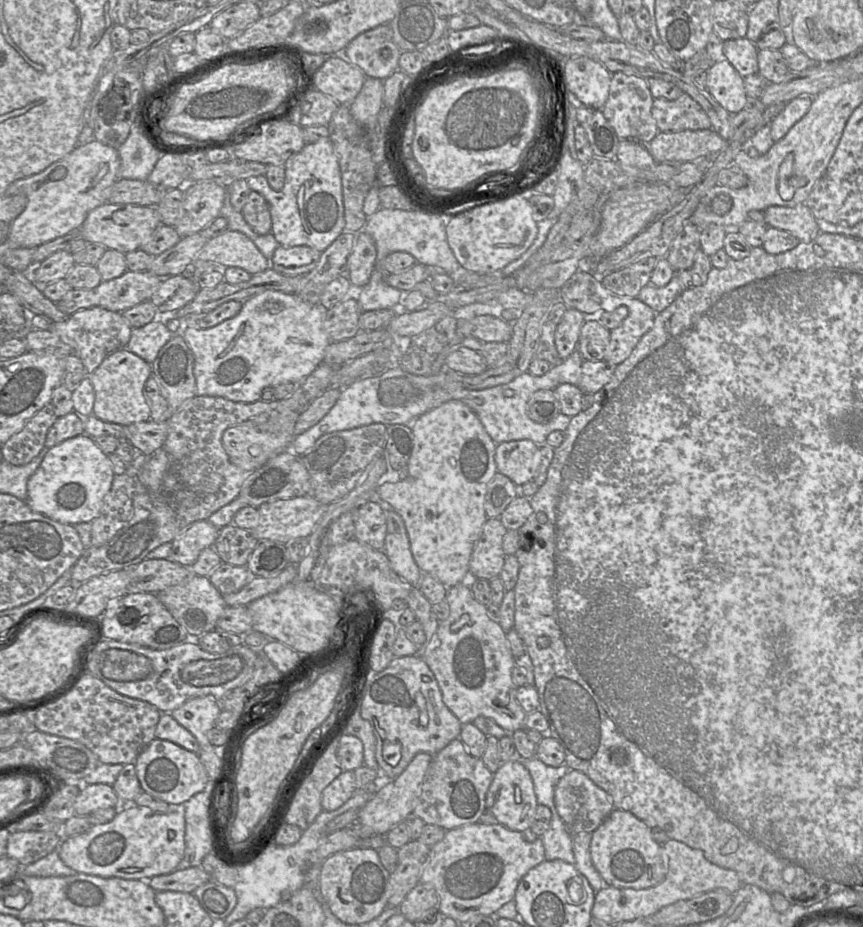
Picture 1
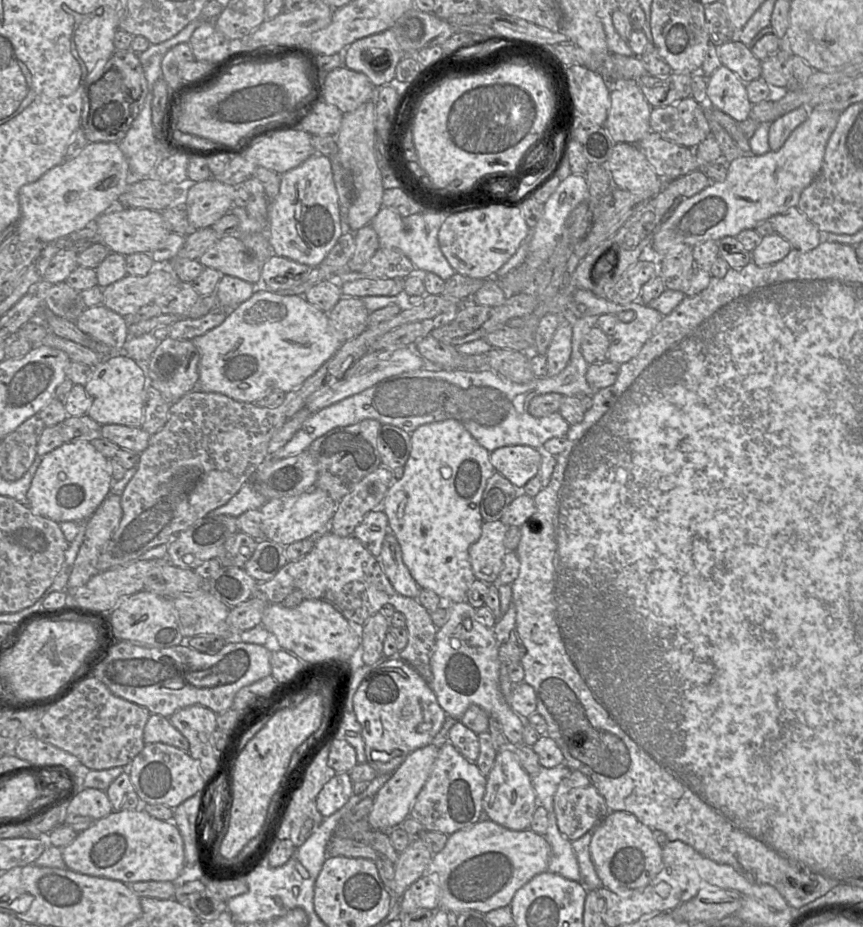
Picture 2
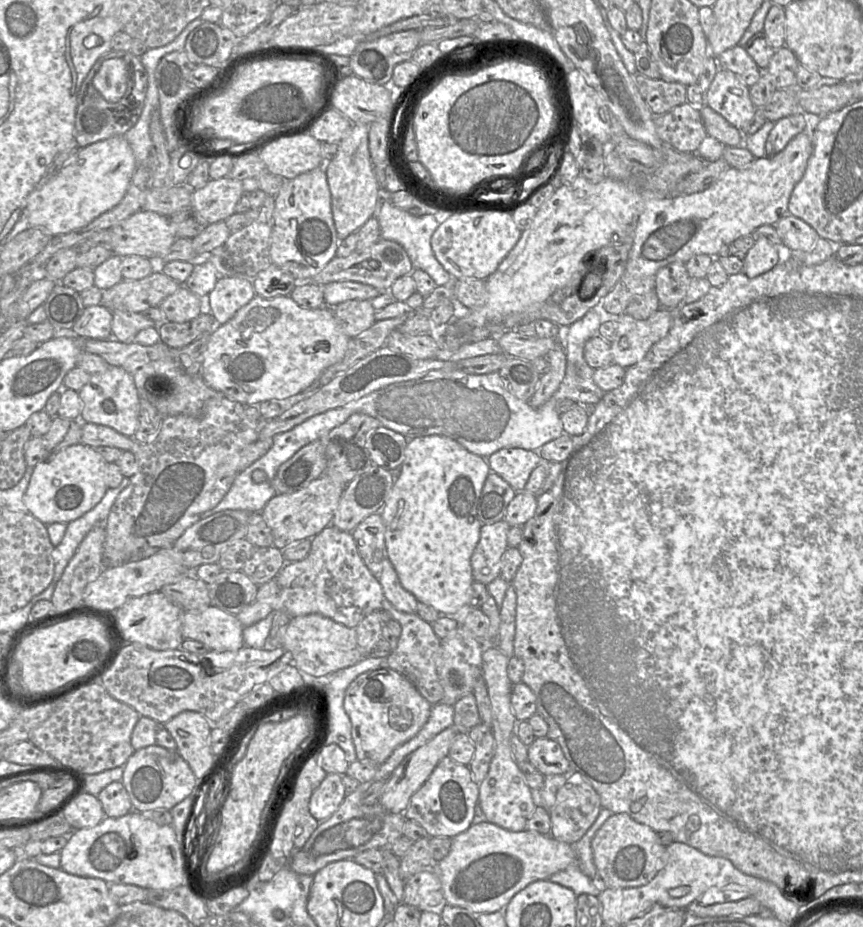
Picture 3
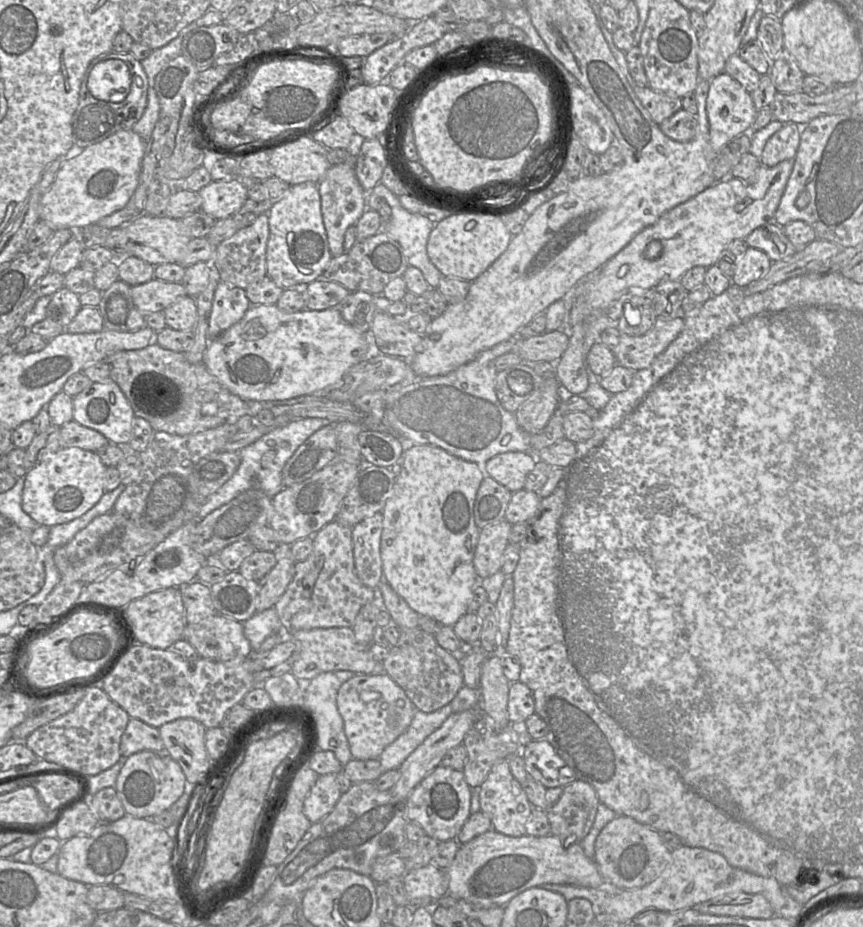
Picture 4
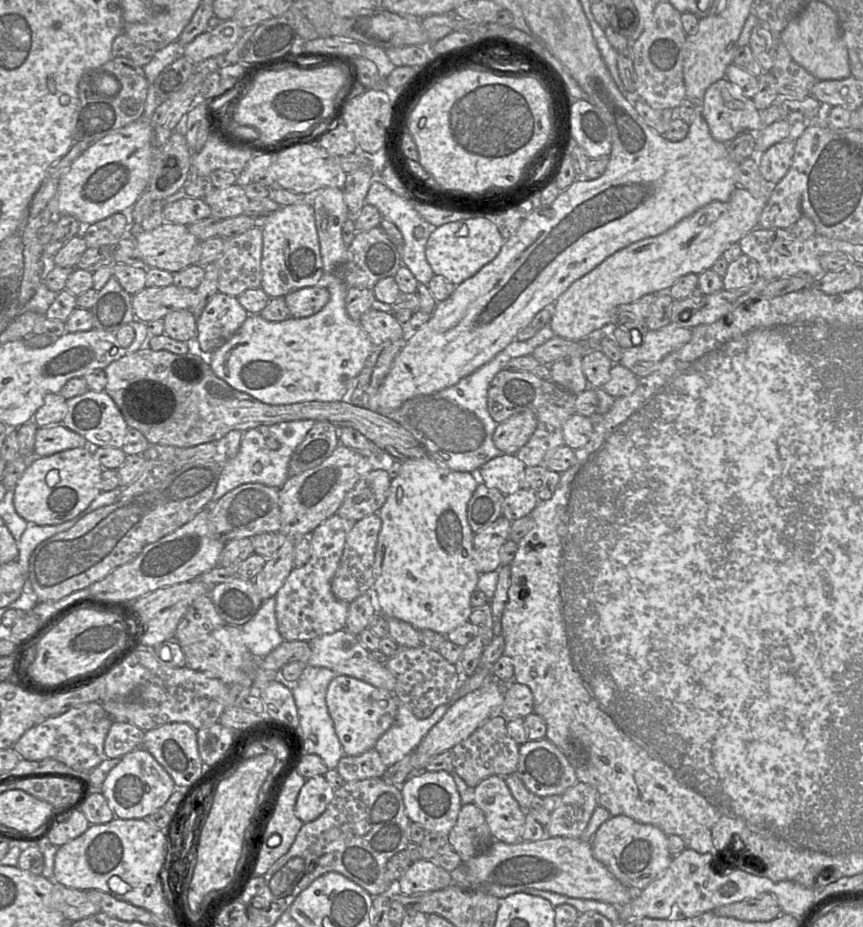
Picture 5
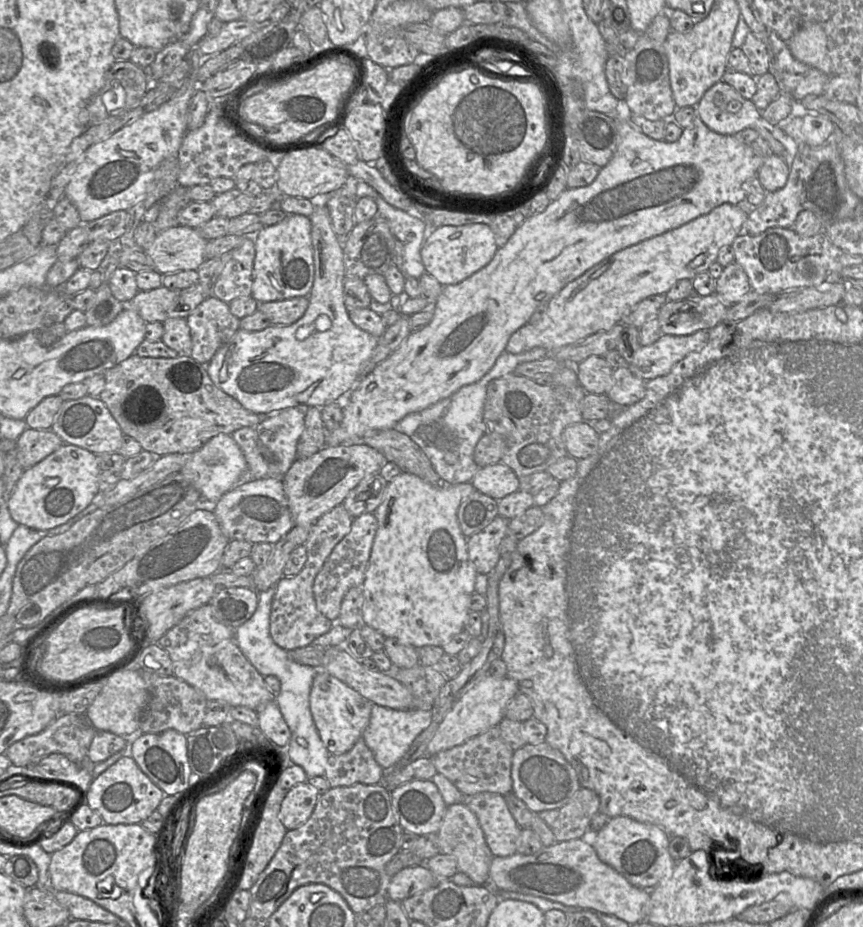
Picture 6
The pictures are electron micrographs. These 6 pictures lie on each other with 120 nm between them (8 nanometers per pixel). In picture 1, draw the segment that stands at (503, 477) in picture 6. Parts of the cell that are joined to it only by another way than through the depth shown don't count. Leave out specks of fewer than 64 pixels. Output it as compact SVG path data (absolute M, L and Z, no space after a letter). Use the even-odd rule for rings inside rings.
M531 440L502 442L496 445L494 460L499 473L523 486L539 474L540 445Z

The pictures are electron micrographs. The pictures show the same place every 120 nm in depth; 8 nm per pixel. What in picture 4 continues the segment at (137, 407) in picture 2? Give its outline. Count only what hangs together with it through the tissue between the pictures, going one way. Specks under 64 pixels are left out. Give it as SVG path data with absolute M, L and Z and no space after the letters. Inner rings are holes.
M114 381L92 382L73 397L73 421L103 434L111 444L127 446L132 438L134 411L128 399Z

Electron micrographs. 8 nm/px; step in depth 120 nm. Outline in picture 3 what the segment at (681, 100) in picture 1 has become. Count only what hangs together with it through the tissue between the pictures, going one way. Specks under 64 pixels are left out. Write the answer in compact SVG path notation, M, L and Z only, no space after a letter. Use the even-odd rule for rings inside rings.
M688 102L654 115L653 121L660 140L679 152L696 153L707 135L699 108Z

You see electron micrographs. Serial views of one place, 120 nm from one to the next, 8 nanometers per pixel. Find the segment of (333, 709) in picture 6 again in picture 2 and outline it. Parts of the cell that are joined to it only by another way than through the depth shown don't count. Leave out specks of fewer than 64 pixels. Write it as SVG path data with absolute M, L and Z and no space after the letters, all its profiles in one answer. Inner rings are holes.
M384 658L370 666L376 668L367 674L358 686L353 696L353 710L362 728L367 763L375 768L378 774L392 774L411 752L432 743L447 715L440 707L430 685L400 658Z

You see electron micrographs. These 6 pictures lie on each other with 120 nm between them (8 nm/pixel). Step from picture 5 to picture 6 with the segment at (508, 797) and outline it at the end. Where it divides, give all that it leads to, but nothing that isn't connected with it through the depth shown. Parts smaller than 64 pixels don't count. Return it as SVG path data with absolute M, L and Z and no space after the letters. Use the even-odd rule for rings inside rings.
M482 792L464 803L477 816L493 856L508 857L517 853L522 828L510 813L505 796Z

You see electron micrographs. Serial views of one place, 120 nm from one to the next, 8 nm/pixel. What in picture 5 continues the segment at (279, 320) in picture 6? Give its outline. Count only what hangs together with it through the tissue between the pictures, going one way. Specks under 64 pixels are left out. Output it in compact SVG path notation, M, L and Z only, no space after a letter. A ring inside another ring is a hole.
M325 286L305 287L290 292L285 302L293 318L305 318L319 312L329 301L330 294Z

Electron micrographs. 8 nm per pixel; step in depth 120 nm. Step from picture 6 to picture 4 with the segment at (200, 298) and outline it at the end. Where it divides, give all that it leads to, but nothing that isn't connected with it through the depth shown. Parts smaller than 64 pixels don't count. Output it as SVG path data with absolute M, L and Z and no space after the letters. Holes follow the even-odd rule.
M155 277L148 282L131 286L133 302L143 315L163 312L186 295L186 289L181 283L166 282Z

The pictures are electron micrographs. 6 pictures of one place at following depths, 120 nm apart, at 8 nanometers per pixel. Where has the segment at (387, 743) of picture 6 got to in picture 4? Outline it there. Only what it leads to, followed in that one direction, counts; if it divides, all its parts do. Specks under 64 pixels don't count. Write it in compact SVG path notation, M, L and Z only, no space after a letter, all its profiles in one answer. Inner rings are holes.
M450 703L440 709L425 713L415 710L409 727L389 744L378 760L382 773L398 769L405 759L451 715Z

